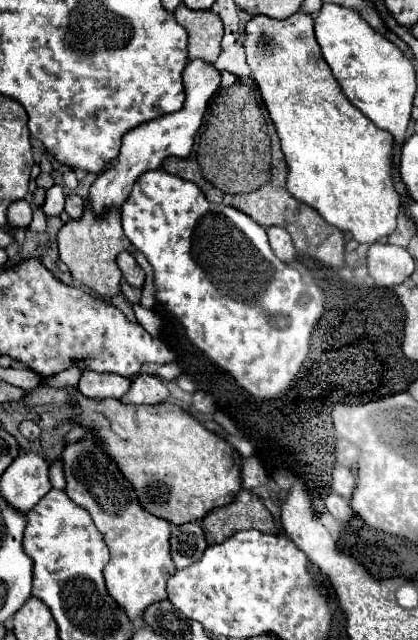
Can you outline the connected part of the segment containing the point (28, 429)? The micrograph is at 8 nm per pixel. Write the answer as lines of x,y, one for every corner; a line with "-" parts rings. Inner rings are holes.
23,421
23,423
19,425
19,431
21,431
21,435
23,435
25,439
29,439
29,441
37,441
39,435
41,435
41,429
39,429
33,421

